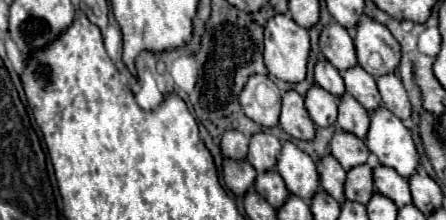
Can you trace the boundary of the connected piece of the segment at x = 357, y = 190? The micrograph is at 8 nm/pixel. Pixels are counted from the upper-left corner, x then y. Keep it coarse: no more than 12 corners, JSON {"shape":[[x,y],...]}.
{"shape":[[372,167],[346,175],[346,199],[368,203],[374,195]]}

